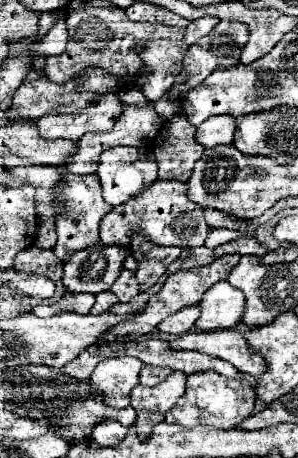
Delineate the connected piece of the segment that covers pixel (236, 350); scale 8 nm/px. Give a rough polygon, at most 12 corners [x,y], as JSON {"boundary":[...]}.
{"boundary":[[236,330],[186,332],[174,350],[198,350],[262,376],[266,362]]}

